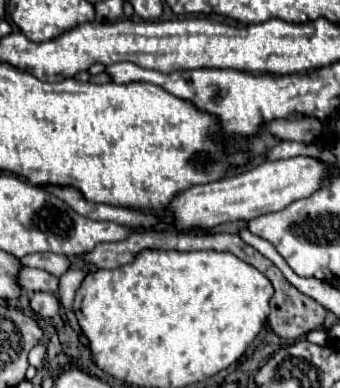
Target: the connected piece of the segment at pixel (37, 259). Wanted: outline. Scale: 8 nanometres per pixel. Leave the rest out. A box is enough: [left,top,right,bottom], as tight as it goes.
[21,254,71,276]

